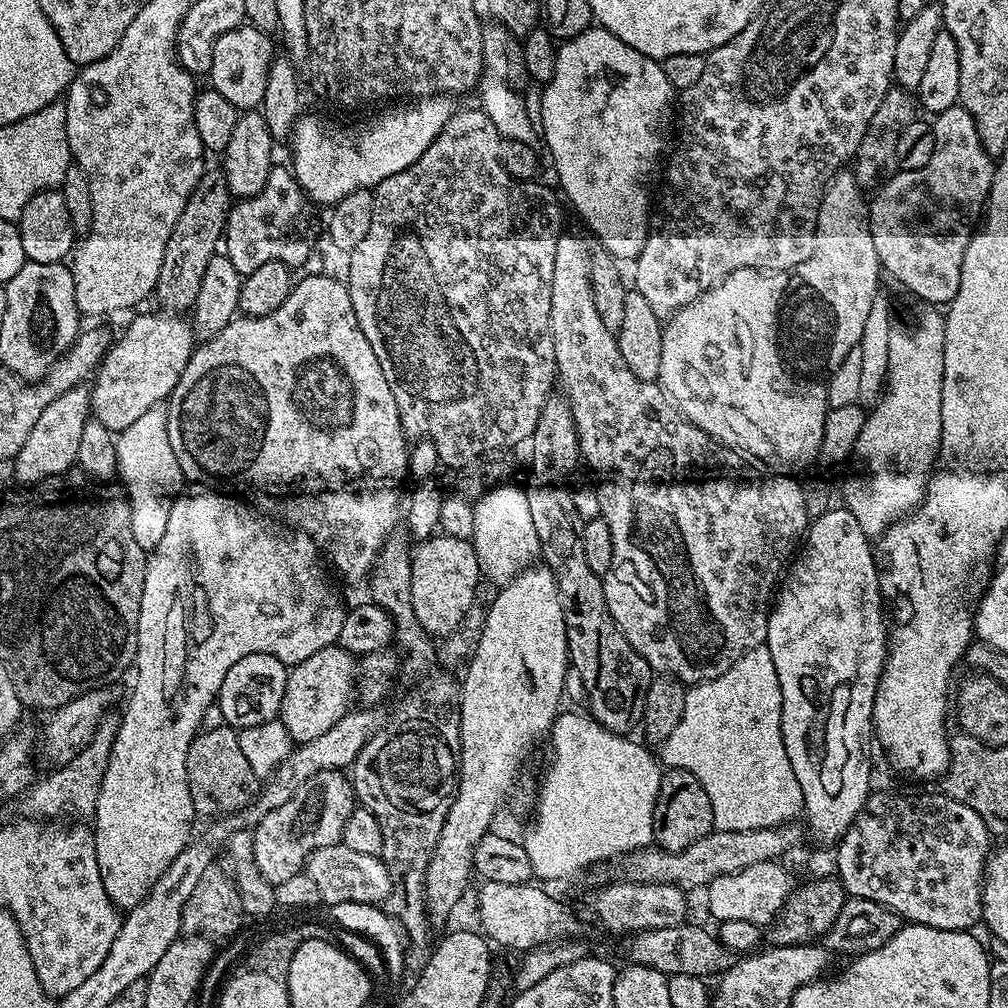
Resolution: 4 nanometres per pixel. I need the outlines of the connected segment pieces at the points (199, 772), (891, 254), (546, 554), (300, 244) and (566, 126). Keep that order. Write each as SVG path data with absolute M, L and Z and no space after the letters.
M231 726L205 727L196 733L186 754L186 774L194 810L201 817L223 818L248 807L258 795L258 777L254 770L250 770L250 762L246 762L242 746L238 746L237 729Z
M959 106L942 110L935 113L931 126L934 130L934 154L930 162L918 170L900 170L890 177L871 197L868 221L881 269L887 275L889 272L906 291L924 300L920 302L925 305L946 306L954 294L958 294L958 282L962 282L962 258L966 258L966 246L970 246L972 233L981 223L996 164L982 146L982 138L978 138L978 126L970 110Z
M567 487L533 488L527 489L530 502L530 511L534 516L535 533L538 534L540 553L543 563L551 569L560 590L562 606L564 607L564 621L566 622L566 638L568 639L568 654L570 664L579 674L584 683L586 693L587 711L595 718L603 728L611 732L621 734L631 733L632 727L639 725L644 718L644 703L646 702L646 690L654 679L651 666L630 646L626 634L614 622L610 614L610 606L606 606L606 594L604 593L604 581L590 570L586 560L585 547L580 535L583 534L585 519L580 515L580 509L576 505L576 499Z
M273 166L270 170L270 178L266 178L266 186L256 196L245 196L237 199L228 210L228 221L224 223L224 235L222 237L223 251L234 262L234 270L238 270L241 278L248 276L262 262L282 262L289 268L299 269L299 264L304 264L312 256L316 248L316 212L307 194L300 188L296 180L296 174L291 167Z
M593 26L582 34L578 34L573 40L563 41L557 47L554 74L543 85L543 88L544 97L540 100L538 124L542 129L542 140L548 143L548 152L552 155L553 162L556 163L556 172L560 175L560 184L564 187L569 202L576 207L576 212L584 219L585 226L600 239L601 246L612 255L609 257L620 262L625 262L624 260L635 261L642 246L646 246L646 238L648 237L650 209L654 204L652 179L656 176L656 160L662 159L661 161L663 161L665 159L664 147L668 144L668 131L671 128L673 131L674 128L674 89L670 86L670 82L666 82L663 63L659 60L652 60L646 54L638 54L638 50L634 50L634 46L626 46L626 42L622 42L622 38L610 34L604 28Z

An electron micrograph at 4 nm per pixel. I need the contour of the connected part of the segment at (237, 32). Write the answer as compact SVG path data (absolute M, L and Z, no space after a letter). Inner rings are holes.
M241 26L222 34L218 42L214 42L207 79L212 79L209 80L212 89L222 94L222 98L226 98L226 102L238 110L256 110L264 103L266 74L270 74L274 59L272 39L267 32L251 26Z

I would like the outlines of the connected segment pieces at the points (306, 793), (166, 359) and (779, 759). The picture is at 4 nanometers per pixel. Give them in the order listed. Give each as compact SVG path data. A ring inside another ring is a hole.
M341 769L322 770L306 778L290 802L282 802L278 810L269 810L254 826L254 862L262 878L275 886L286 882L286 878L301 875L314 850L341 843L346 818L350 818L357 807L356 791L352 789L351 779Z
M172 310L144 312L128 324L121 336L115 337L104 360L94 372L90 384L91 415L113 434L119 434L151 408L163 405L171 396L194 347L192 325L183 315Z
M766 646L751 648L726 674L687 689L682 718L659 745L658 756L665 765L690 769L702 782L710 794L717 829L774 828L801 815L802 786L786 758L781 714L782 690Z

